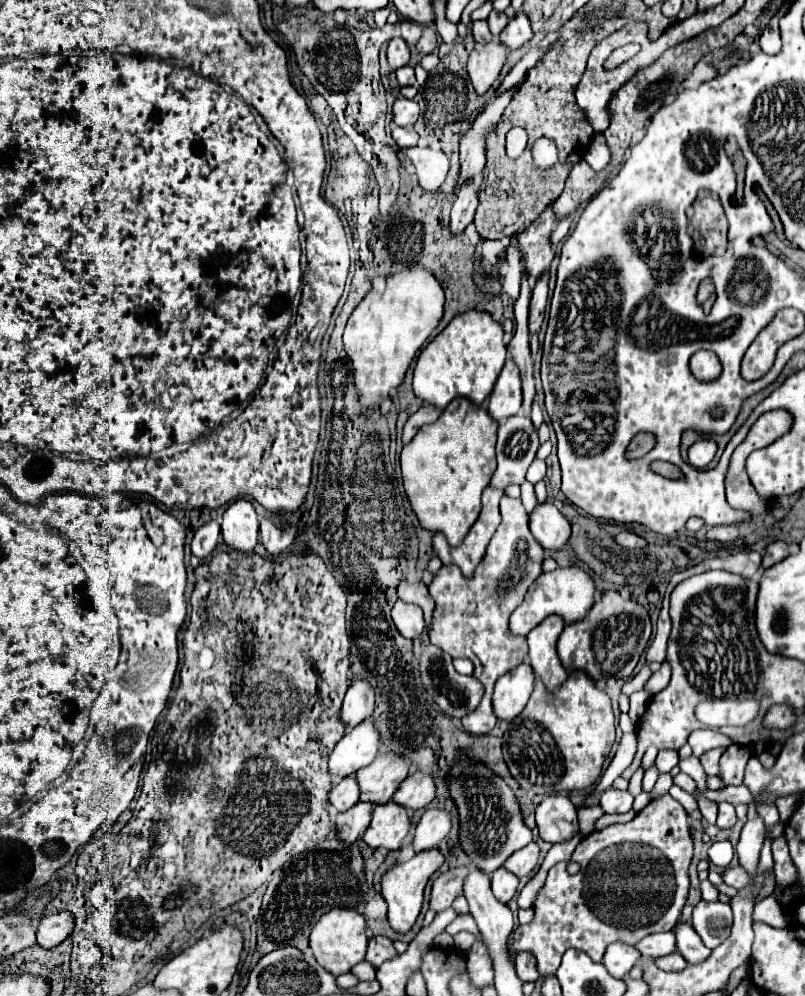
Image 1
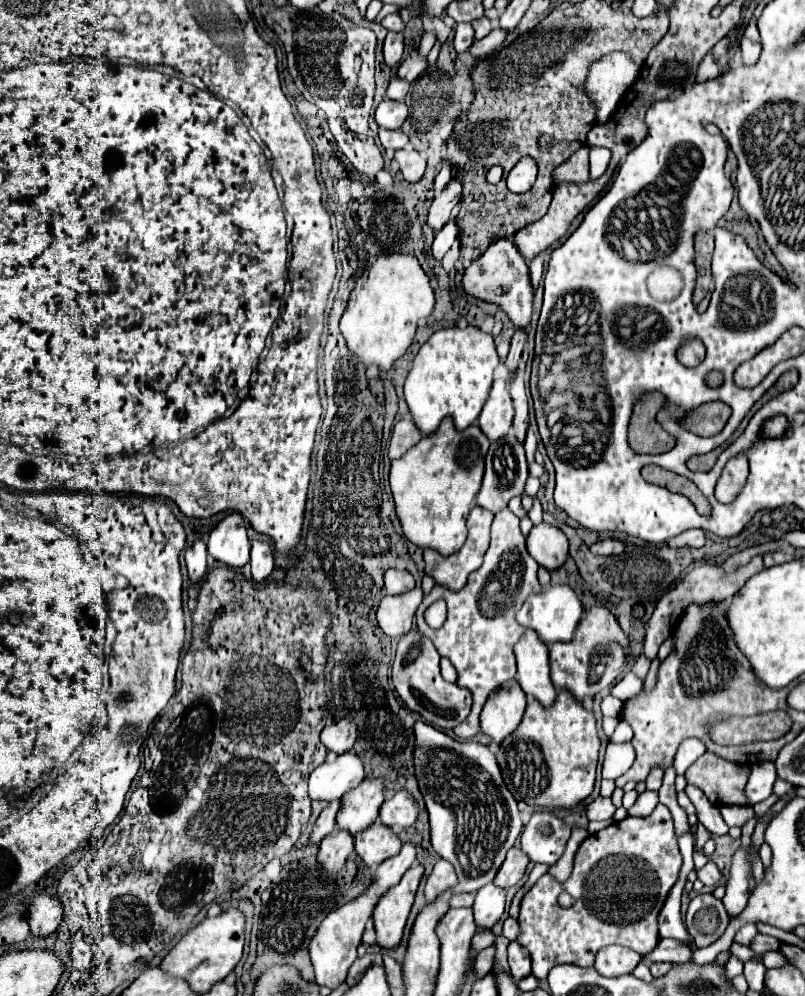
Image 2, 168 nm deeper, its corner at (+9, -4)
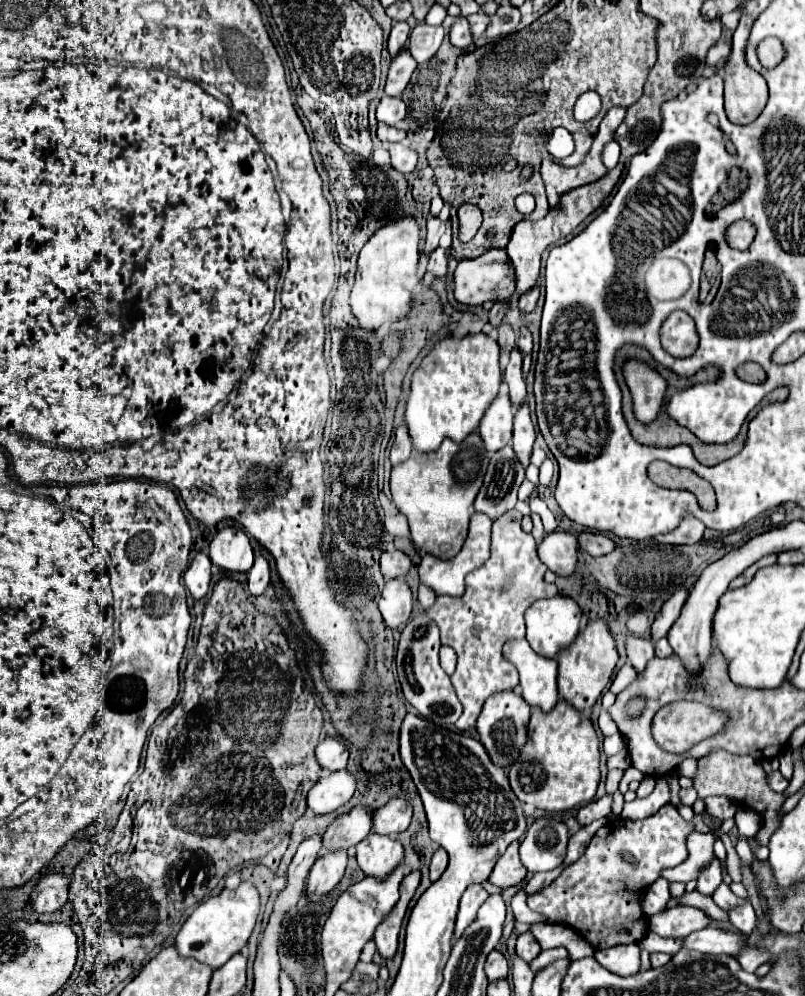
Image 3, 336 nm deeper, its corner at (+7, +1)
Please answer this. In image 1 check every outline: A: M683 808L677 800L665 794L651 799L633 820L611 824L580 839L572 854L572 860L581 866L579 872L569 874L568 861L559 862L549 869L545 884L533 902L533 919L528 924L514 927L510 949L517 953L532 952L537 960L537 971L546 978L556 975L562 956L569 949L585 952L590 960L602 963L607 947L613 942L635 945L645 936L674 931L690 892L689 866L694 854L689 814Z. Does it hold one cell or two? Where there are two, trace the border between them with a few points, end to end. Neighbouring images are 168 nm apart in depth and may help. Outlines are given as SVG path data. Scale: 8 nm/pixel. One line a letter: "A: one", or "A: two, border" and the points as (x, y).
A: one

